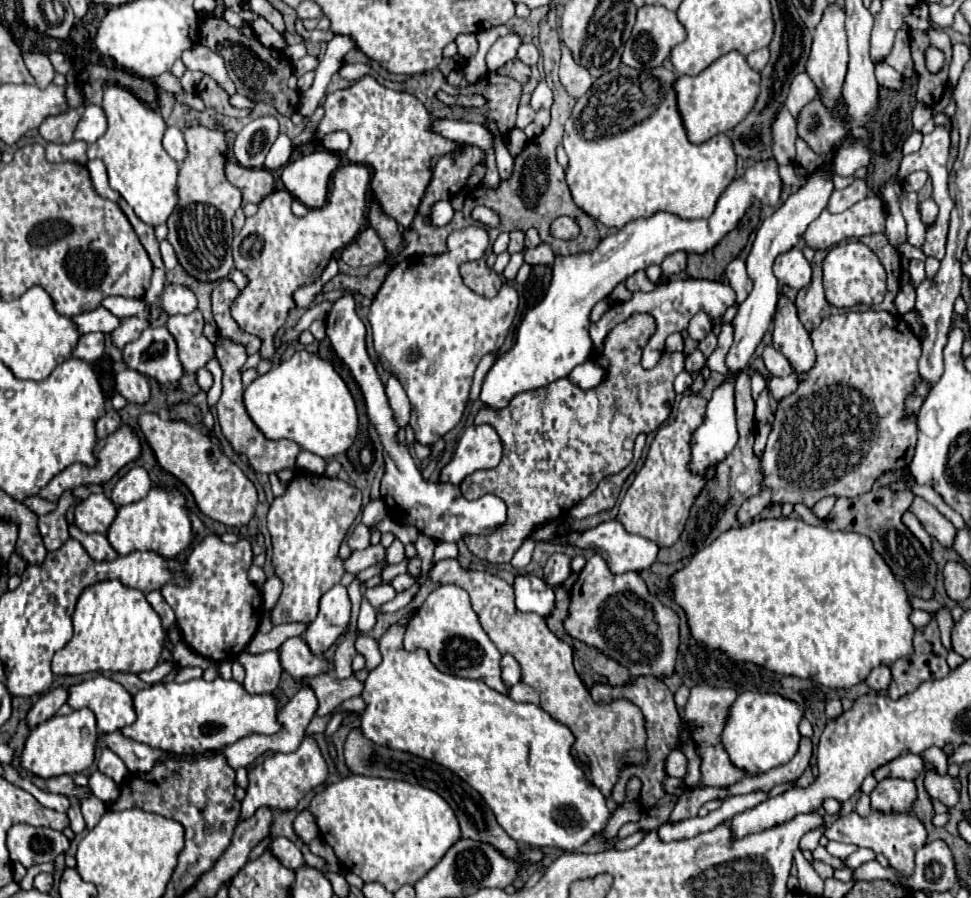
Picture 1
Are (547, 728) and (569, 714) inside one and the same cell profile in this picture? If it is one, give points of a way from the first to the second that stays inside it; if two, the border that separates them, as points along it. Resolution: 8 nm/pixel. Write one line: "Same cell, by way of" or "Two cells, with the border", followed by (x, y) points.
Two cells, with the border (539, 704), (548, 715), (551, 715), (562, 725), (566, 725), (572, 731), (575, 743), (571, 752), (575, 758)

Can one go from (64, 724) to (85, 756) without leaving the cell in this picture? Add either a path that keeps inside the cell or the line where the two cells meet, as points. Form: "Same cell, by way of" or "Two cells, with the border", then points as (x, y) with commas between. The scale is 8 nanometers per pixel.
Same cell, by way of (82, 756)

